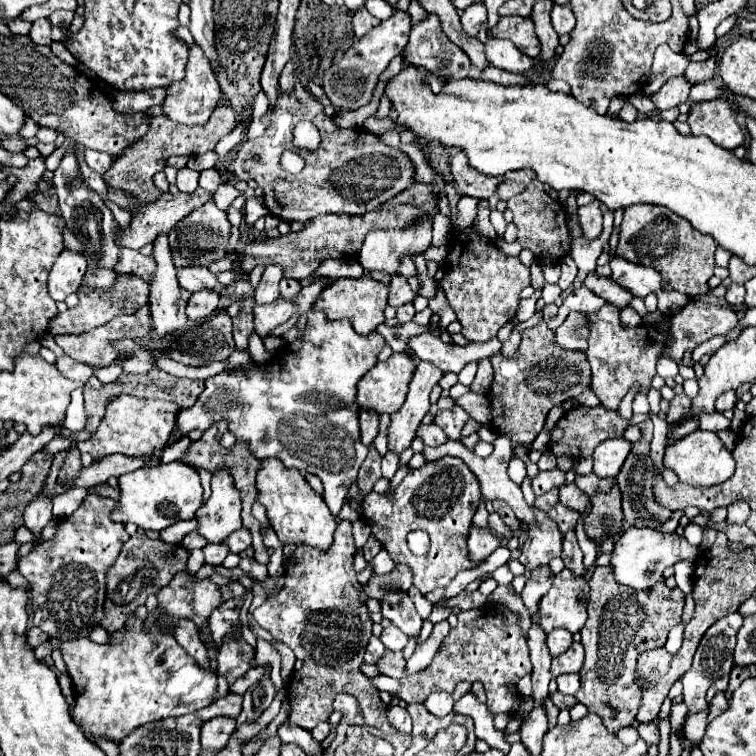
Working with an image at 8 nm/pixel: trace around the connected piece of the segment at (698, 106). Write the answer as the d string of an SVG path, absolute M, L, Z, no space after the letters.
M699 101L691 107L689 127L693 135L705 135L715 145L733 151L745 141L745 133L735 121L737 113L725 101Z

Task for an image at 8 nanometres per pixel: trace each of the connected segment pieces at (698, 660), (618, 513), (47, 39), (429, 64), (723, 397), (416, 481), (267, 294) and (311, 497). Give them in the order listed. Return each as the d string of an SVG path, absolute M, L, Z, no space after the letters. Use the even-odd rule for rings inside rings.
M729 613L727 617L723 617L715 625L711 625L711 629L707 629L707 633L703 635L703 639L699 643L699 649L695 653L691 669L681 677L681 681L683 681L683 703L689 707L689 713L687 713L687 719L685 719L685 737L693 745L697 745L703 739L705 727L709 723L709 703L705 701L707 689L719 677L729 675L731 669L733 669L731 653L735 649L735 637L737 637L741 625L743 625L743 617L739 613Z
M595 473L581 475L575 485L591 497L591 513L585 517L585 531L591 539L603 541L607 537L617 539L623 533L621 491L617 479L597 479Z
M37 19L29 31L29 37L37 43L37 45L51 45L51 21L49 19Z
M429 15L423 23L419 25L413 25L411 29L411 35L409 35L409 43L405 47L405 63L409 65L419 65L423 69L427 69L429 77L429 87L439 93L441 91L441 83L449 77L453 79L459 79L459 77L467 77L469 73L469 67L471 67L471 61L469 57L463 53L463 49L459 49L455 43L451 43L447 39L447 35L443 33L441 25L439 25L439 19L437 15Z
M725 391L725 393L721 393L721 395L717 397L717 401L715 401L715 411L717 411L717 413L725 413L725 411L733 409L733 405L735 405L735 391Z
M443 457L419 469L411 469L409 475L389 495L371 491L363 499L361 515L363 521L371 525L373 535L379 539L383 549L387 549L395 565L407 565L413 571L413 585L423 595L427 595L437 587L447 587L455 573L477 567L473 561L469 561L467 553L467 535L477 505L479 505L477 477L461 459ZM413 529L423 529L431 537L431 551L423 557L415 557L407 549L407 533Z
M267 265L261 283L255 289L255 303L271 303L280 296L279 281L283 279L283 271L279 265Z
M263 459L257 473L257 491L257 499L265 505L267 517L281 543L313 545L319 549L327 549L331 545L337 521L333 519L323 497L309 487L307 479L297 469L287 469L279 459Z

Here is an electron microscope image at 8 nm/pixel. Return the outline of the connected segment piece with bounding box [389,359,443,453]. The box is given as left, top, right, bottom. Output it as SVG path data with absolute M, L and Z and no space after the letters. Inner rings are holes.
M417 359L417 369L409 383L407 399L403 407L391 415L391 427L389 427L389 449L391 451L403 453L411 445L417 425L429 411L431 389L433 385L439 383L441 377L443 377L443 371L435 363Z

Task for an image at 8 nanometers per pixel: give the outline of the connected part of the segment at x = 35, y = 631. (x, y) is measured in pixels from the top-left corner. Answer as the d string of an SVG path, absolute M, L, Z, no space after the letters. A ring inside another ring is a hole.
M31 627L29 629L29 633L27 633L27 643L35 649L37 645L41 645L43 641L47 641L49 639L49 635L47 633L43 633L39 627Z

